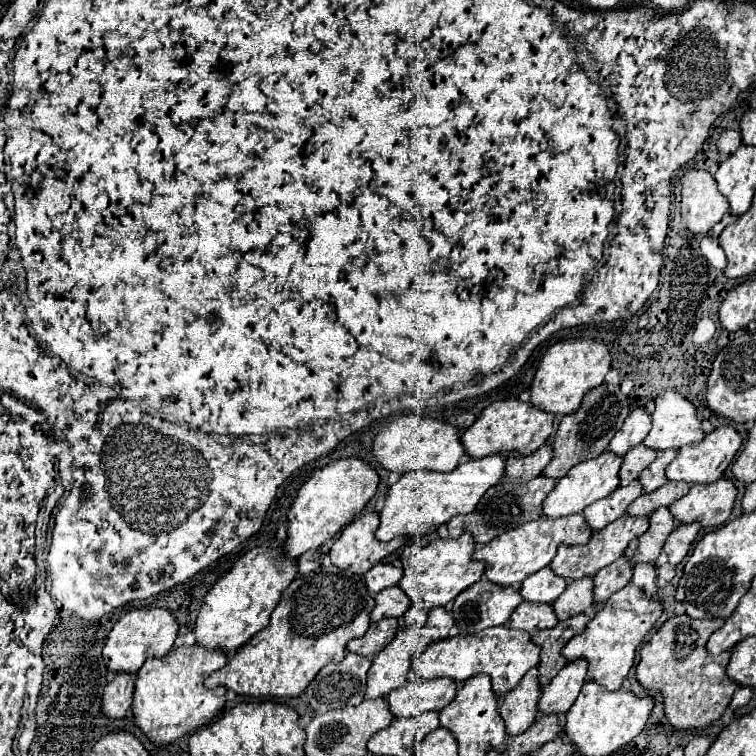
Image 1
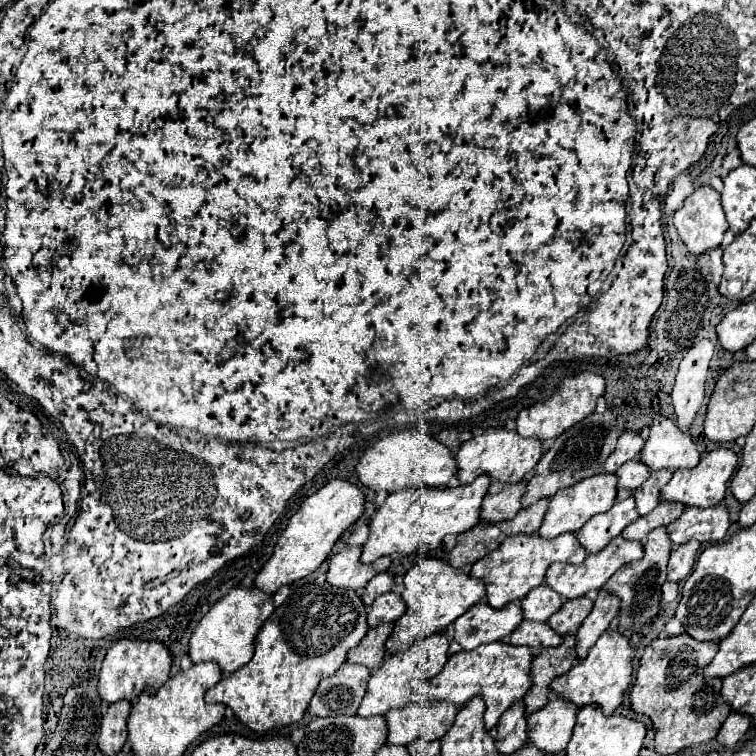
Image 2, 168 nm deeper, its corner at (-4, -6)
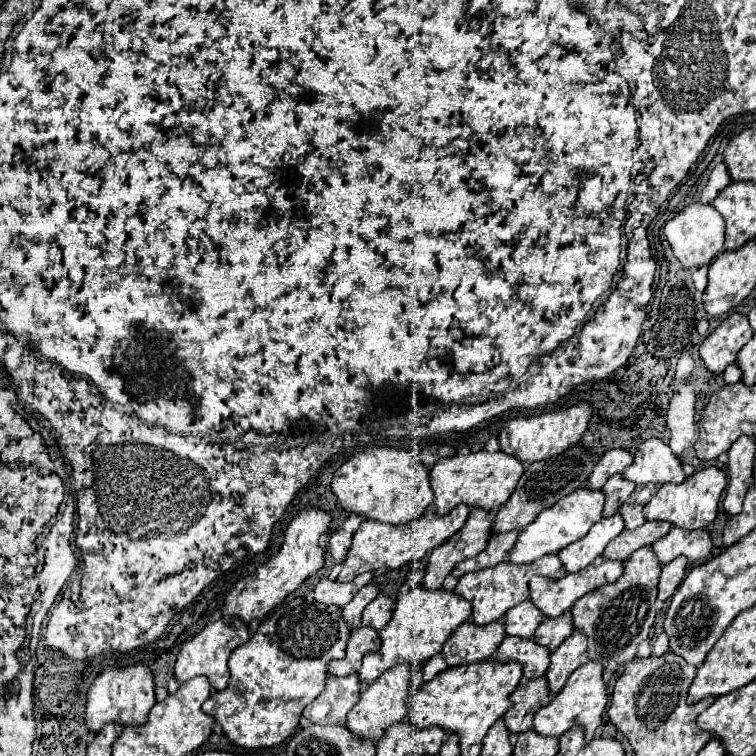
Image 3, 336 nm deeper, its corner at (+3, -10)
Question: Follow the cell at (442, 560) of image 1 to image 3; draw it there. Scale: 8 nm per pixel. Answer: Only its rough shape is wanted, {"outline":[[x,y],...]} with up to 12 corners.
{"outline":[[402,589],[360,683],[398,663],[422,669],[472,603],[446,589]]}

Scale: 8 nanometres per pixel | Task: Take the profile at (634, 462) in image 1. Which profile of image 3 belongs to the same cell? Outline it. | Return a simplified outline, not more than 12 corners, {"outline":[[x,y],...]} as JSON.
{"outline":[[612,475],[602,493],[606,495],[604,517],[610,517],[632,495],[634,483]]}

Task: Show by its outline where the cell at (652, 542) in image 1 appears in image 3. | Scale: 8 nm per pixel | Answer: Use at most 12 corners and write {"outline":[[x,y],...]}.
{"outline":[[636,551],[572,605],[588,659],[636,657],[656,619],[660,563]]}

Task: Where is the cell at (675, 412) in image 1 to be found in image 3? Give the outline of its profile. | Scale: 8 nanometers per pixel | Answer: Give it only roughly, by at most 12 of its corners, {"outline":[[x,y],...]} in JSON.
{"outline":[[640,445],[624,479],[644,487],[680,485],[686,477],[670,447]]}

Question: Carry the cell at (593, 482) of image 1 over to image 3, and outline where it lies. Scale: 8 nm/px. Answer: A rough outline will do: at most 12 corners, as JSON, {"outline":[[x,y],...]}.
{"outline":[[576,489],[518,533],[508,561],[532,563],[602,519],[604,493]]}

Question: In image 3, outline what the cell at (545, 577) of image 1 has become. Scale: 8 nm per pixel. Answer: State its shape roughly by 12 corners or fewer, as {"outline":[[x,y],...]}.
{"outline":[[524,601],[506,613],[506,635],[532,639],[540,617]]}

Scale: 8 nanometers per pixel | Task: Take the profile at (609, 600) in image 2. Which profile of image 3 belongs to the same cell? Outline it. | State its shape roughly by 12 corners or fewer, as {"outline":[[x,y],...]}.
{"outline":[[574,631],[550,653],[546,681],[552,695],[584,663],[586,637]]}

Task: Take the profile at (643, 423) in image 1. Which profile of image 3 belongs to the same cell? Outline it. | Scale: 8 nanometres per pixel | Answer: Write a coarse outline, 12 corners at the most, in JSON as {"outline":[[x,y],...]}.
{"outline":[[624,449],[606,451],[586,481],[588,489],[602,489],[608,477],[632,463]]}

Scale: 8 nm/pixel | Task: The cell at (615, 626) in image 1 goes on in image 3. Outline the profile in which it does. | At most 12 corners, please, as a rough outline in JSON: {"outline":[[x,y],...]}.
{"outline":[[598,661],[578,667],[534,731],[560,737],[584,727],[590,743],[608,703]]}

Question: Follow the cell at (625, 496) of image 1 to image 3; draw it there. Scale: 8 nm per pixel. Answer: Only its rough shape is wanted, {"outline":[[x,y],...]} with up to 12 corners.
{"outline":[[620,513],[600,519],[584,539],[558,553],[578,573],[622,533]]}

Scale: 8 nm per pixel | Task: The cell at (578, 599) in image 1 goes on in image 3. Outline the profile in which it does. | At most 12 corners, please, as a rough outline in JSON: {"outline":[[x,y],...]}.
{"outline":[[570,611],[544,619],[534,641],[554,651],[574,631]]}

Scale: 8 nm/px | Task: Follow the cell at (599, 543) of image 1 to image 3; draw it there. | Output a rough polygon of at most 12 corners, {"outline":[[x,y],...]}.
{"outline":[[600,555],[560,581],[532,577],[530,601],[554,619],[596,587],[624,563]]}

